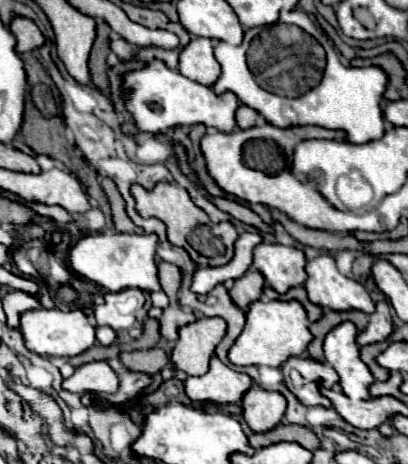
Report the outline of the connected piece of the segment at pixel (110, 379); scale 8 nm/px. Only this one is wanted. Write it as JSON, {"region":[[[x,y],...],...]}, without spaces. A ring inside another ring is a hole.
{"region":[[[89,362],[75,370],[71,378],[63,382],[69,392],[117,392],[119,380],[107,362]]]}

